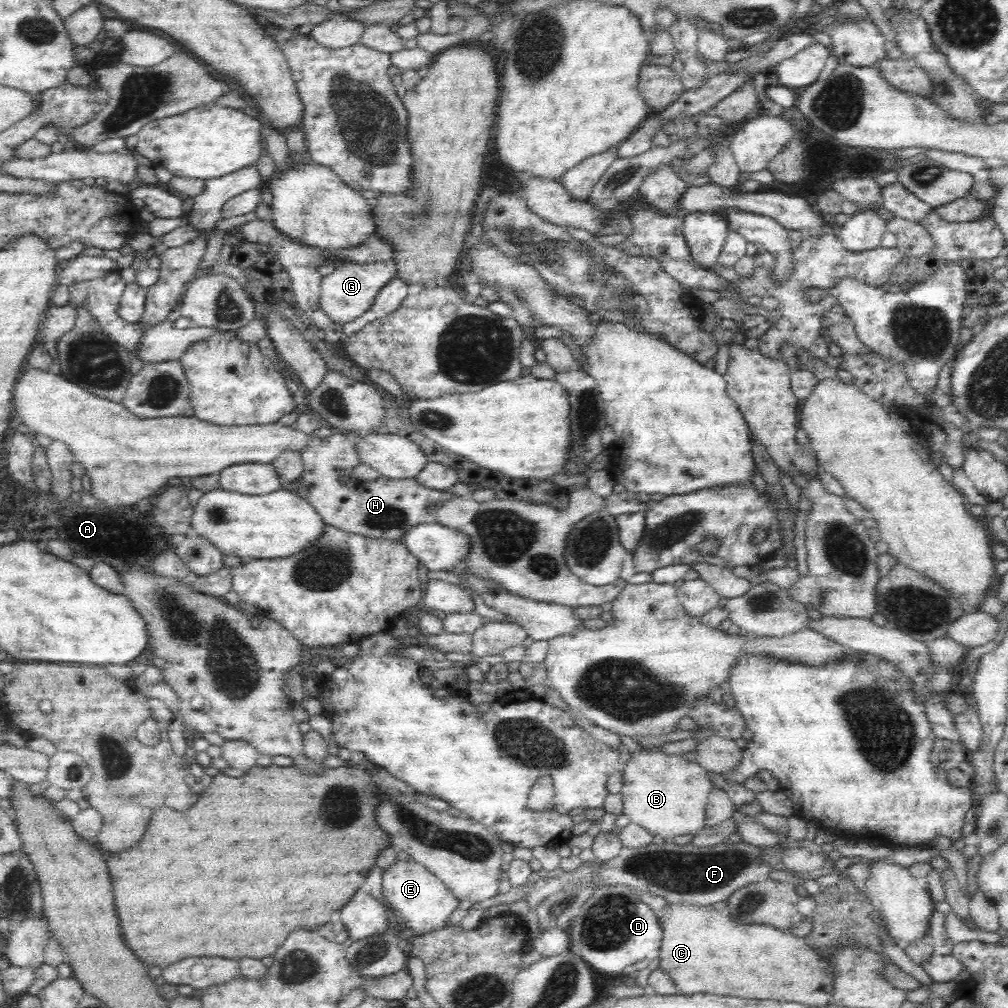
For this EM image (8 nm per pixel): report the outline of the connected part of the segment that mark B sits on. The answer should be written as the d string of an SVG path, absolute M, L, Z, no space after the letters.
M652 748L632 754L632 761L622 768L623 813L630 823L644 828L653 837L672 840L676 836L693 836L707 826L707 798L713 784L707 770L695 761L687 762L683 756L668 756Z

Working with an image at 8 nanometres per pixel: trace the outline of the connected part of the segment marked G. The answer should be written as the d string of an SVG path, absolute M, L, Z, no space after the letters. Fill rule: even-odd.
M337 261L335 272L324 276L320 281L320 307L330 317L330 320L340 324L352 322L358 316L364 315L376 301L380 290L392 279L398 278L396 261L379 261L361 264L351 261Z

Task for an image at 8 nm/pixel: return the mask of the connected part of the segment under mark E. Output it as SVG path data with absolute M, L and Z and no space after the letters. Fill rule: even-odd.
M398 860L383 872L383 894L386 902L400 912L410 938L425 935L446 927L459 900L427 868L416 862Z

